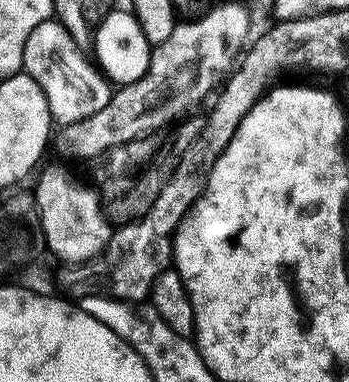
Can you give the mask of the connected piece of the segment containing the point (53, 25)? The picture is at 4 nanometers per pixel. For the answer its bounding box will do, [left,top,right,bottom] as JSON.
[23,18,113,125]

